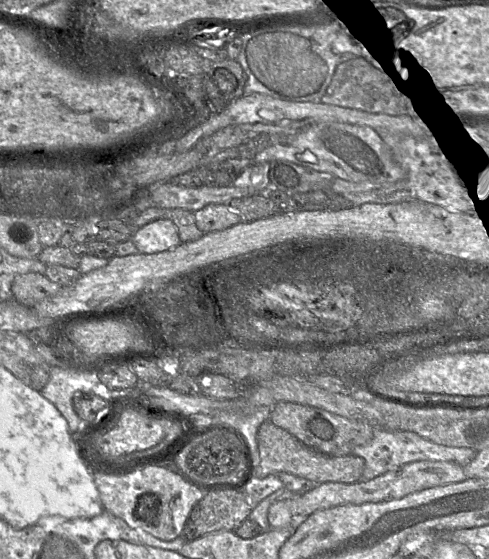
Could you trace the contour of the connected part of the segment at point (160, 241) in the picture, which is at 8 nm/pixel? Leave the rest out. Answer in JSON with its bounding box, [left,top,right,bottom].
[131,219,181,254]

